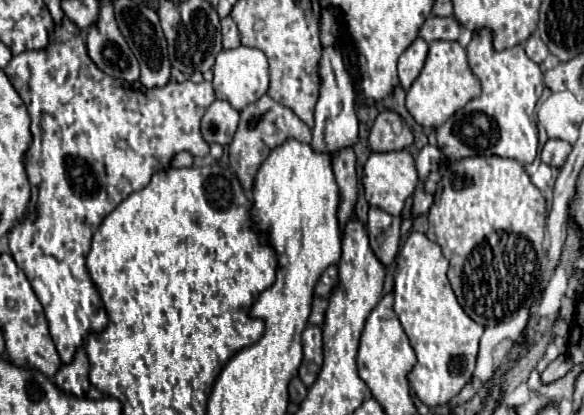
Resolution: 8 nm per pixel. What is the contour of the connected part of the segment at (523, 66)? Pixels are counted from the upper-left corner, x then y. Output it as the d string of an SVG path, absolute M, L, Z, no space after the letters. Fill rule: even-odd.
M476 31L466 51L470 69L482 83L482 95L466 103L466 107L456 111L444 125L436 129L440 151L450 163L474 155L510 157L522 165L532 163L538 155L538 129L534 107L544 89L540 67L526 57L522 45L494 51L490 31ZM484 131L492 131L492 135L488 137L484 135Z

